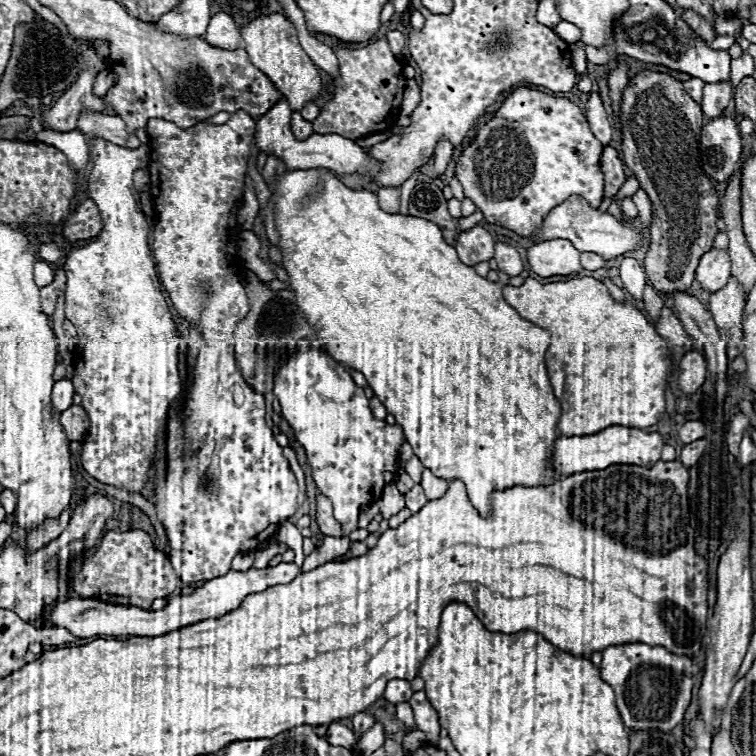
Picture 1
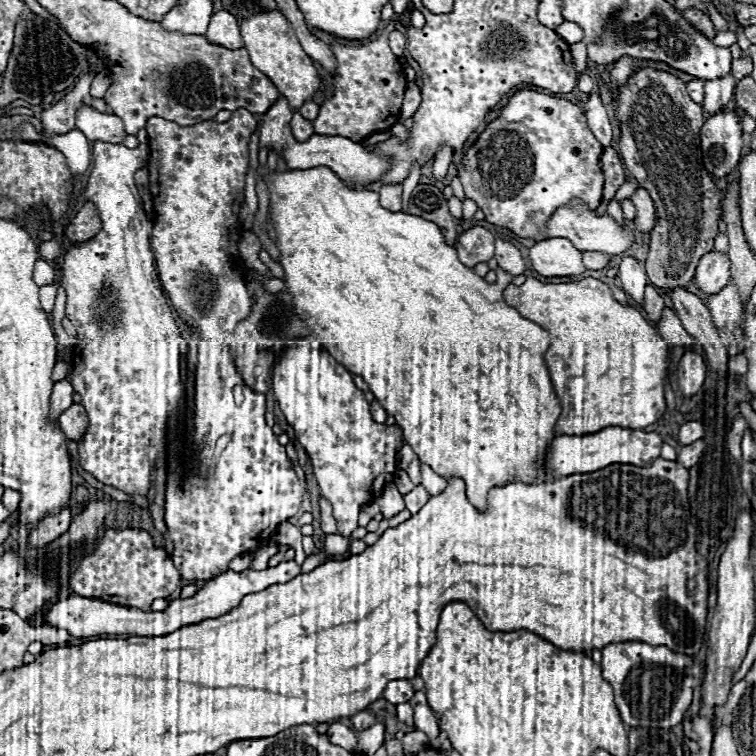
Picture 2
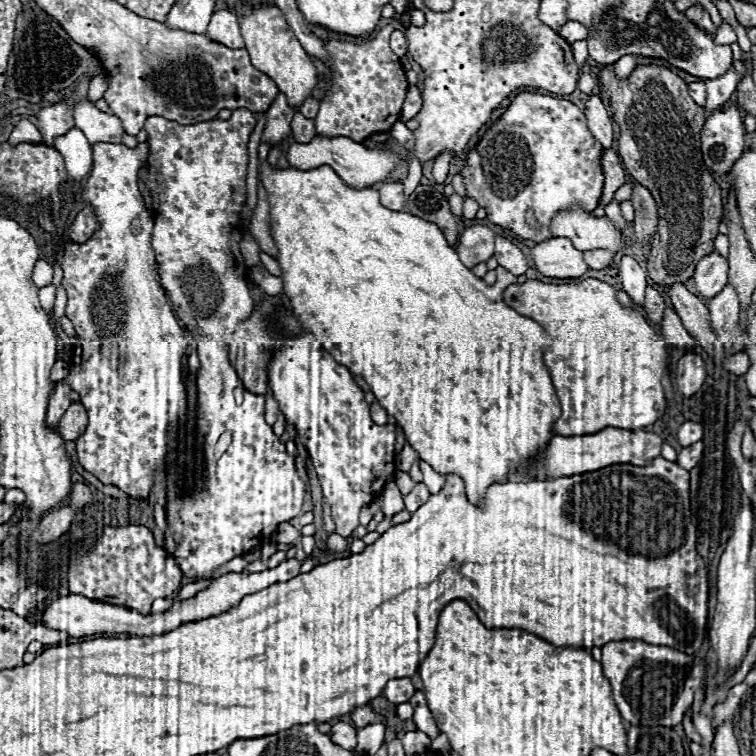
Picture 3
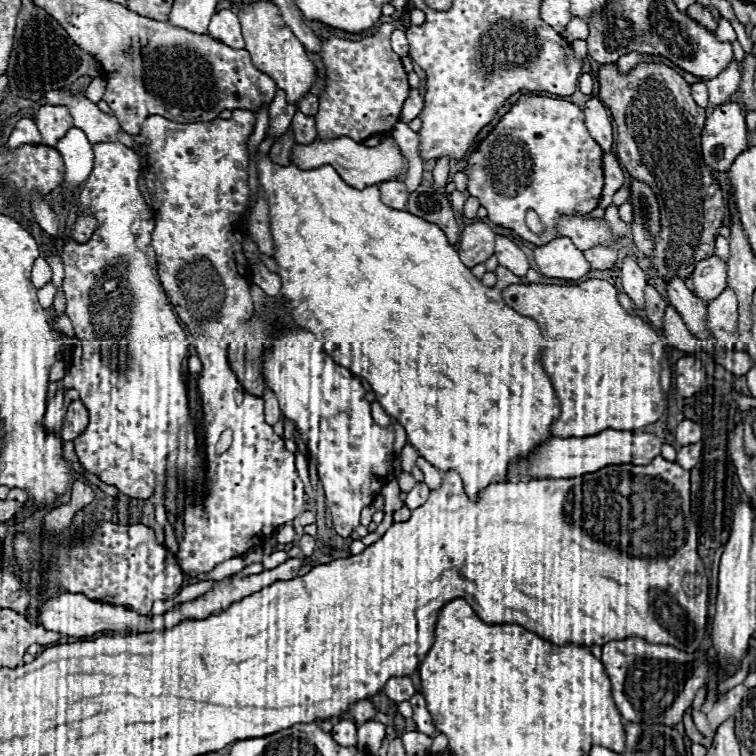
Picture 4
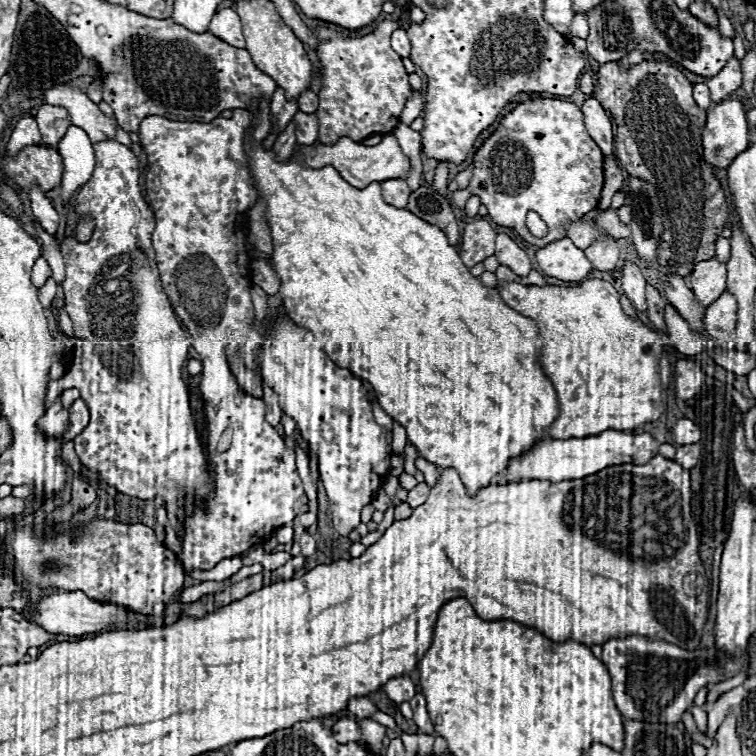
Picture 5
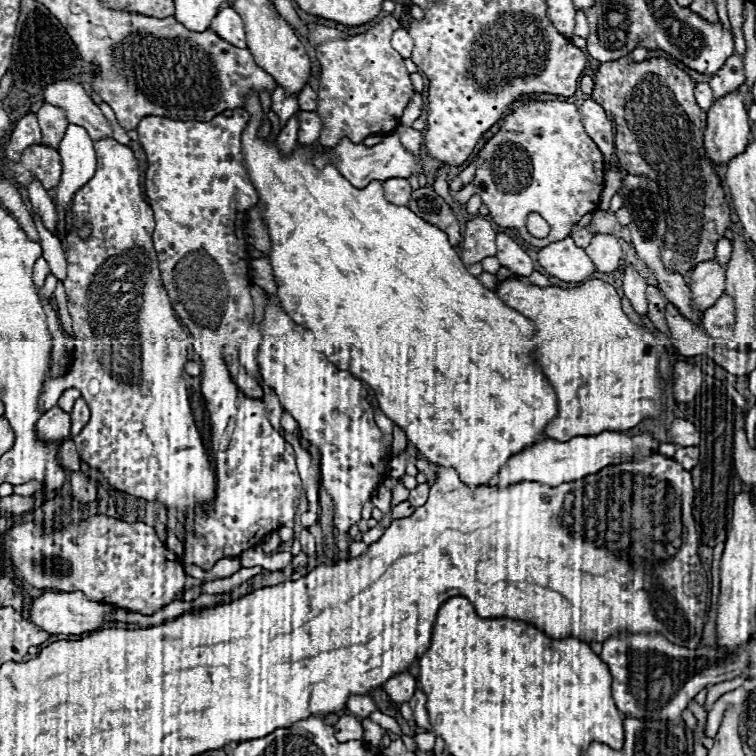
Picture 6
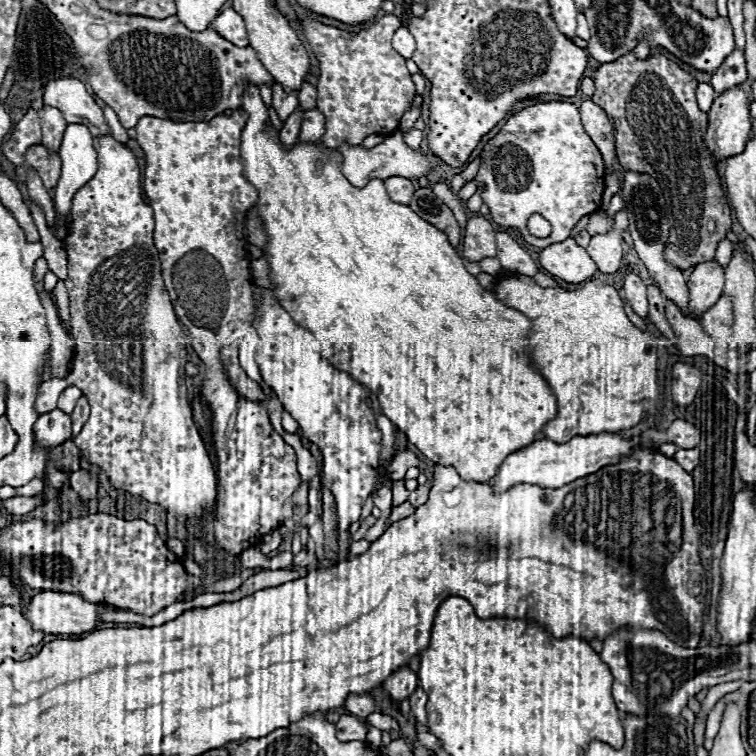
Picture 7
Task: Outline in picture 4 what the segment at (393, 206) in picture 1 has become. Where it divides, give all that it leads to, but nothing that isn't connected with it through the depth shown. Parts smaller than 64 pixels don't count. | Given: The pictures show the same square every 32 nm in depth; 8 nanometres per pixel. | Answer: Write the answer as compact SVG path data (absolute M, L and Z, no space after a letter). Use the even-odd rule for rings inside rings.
M390 180L390 182L382 182L380 184L380 196L382 202L386 206L392 206L396 210L402 210L406 206L408 194L406 194L406 186L400 180Z

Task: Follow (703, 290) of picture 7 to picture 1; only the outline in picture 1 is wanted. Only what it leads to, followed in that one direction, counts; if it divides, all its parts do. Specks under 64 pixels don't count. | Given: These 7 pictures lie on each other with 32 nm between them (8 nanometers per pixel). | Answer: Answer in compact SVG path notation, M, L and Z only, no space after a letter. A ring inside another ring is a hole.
M712 248L708 250L700 266L696 270L696 282L706 290L706 292L716 292L720 290L730 278L730 256L726 250Z

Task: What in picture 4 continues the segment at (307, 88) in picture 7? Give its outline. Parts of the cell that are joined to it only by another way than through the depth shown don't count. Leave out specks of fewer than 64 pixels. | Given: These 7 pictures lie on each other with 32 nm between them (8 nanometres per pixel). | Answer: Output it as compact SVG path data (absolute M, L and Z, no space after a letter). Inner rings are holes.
M306 94L306 96L300 100L298 110L300 110L302 114L306 114L306 116L314 116L316 110L318 110L318 98L316 98L314 94Z

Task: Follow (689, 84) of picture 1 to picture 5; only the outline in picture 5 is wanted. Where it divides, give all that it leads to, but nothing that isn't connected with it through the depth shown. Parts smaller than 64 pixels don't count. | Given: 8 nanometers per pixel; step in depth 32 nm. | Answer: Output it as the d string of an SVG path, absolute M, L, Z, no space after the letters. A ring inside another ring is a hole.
M704 82L694 84L694 100L696 100L698 106L704 108L704 110L710 106L710 90L708 90L708 86L706 86Z

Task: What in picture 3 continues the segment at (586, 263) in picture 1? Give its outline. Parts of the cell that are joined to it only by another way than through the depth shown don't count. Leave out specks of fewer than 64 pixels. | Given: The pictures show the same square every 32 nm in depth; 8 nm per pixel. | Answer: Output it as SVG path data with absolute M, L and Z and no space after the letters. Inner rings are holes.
M590 250L590 252L584 252L584 260L588 262L588 268L590 270L608 268L612 264L612 258L614 258L614 254L612 252L606 252L606 250Z

